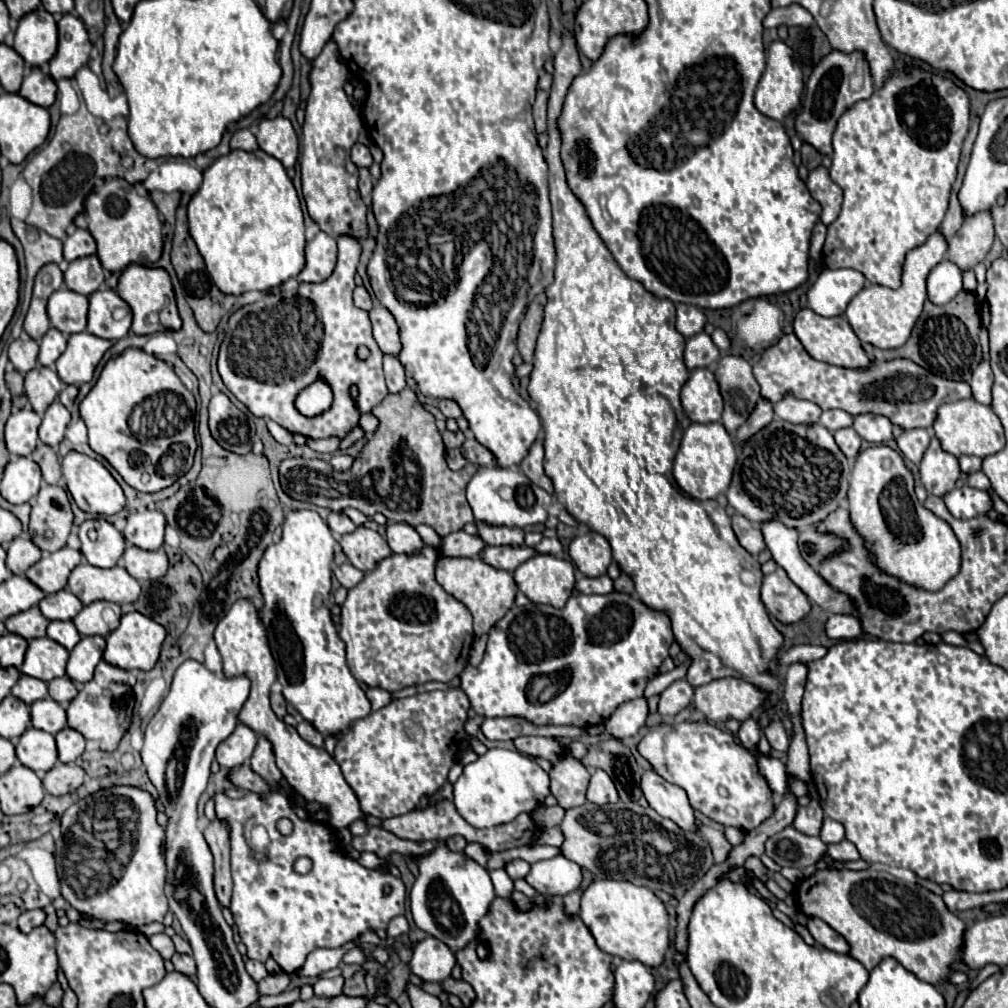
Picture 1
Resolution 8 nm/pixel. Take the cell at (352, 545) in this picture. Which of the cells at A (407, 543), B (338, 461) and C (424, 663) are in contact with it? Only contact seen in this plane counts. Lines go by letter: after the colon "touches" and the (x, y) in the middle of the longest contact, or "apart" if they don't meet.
A: touches (387, 543)
B: apart
C: touches (377, 563)

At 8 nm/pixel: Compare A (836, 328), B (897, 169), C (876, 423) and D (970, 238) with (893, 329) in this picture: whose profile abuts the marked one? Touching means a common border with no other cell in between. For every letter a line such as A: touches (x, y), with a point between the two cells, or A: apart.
A: touches (852, 329)
B: touches (902, 266)
C: apart
D: touches (946, 250)

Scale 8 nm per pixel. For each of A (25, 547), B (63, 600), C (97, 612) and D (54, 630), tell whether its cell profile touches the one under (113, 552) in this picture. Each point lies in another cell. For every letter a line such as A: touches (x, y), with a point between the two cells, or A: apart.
A: apart
B: apart
C: apart
D: apart

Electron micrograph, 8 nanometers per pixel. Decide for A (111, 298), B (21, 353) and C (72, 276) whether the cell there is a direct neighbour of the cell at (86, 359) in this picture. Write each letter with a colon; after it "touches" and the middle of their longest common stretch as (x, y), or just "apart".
A: touches (98, 336)
B: apart
C: apart

